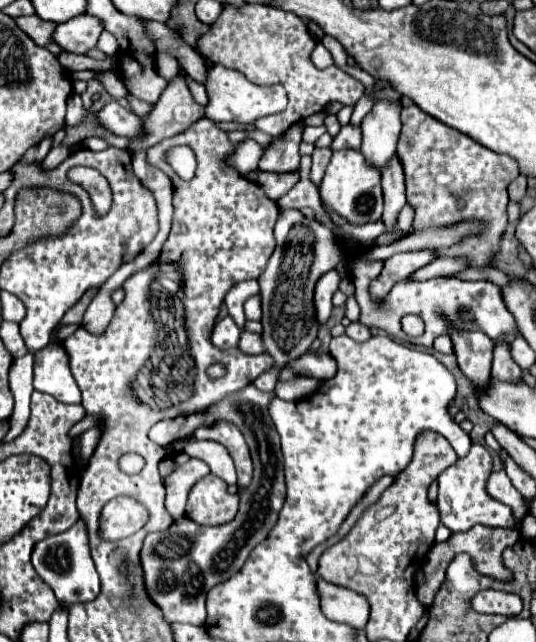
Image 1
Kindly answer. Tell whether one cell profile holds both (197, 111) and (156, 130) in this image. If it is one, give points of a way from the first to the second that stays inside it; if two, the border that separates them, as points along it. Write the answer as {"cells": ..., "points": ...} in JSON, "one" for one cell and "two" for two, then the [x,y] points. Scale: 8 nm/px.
{"cells":"one","points":[[186,122]]}

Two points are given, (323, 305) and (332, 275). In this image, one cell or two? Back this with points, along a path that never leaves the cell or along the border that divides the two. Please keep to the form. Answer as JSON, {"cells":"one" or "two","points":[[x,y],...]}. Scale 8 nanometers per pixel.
{"cells":"one","points":[[324,290]]}

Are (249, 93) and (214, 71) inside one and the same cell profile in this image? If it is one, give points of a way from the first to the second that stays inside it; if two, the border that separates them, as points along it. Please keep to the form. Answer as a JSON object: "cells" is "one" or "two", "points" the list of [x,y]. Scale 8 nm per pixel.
{"cells":"one","points":[[230,79]]}

